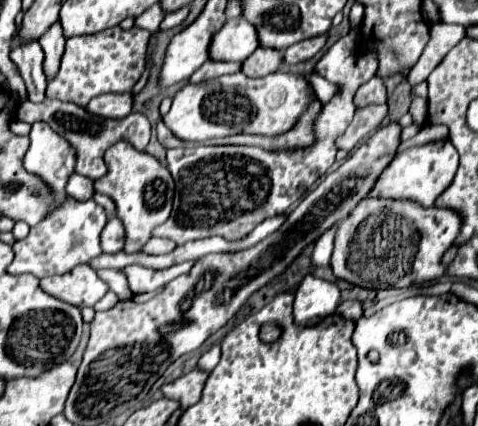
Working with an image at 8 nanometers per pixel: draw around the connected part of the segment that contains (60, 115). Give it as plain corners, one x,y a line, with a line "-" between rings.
25,100
17,112
17,118
23,120
23,122
37,122
37,120
45,120
51,124
51,128
55,132
63,132
65,140
73,146
73,150
77,152
77,164
75,164
75,172
77,174
83,174
91,180
97,180
101,178
107,168
105,168
105,162
103,162
103,152
113,146
115,142
119,140
127,140
131,142
137,150
145,150
147,144
149,144
149,136
151,136
151,126
149,126
149,120
143,116
143,114
129,114
125,118
119,118
119,120
107,120
107,118
99,118
99,116
93,116
89,112
85,112
85,108
77,106
77,104
65,104
65,102
59,102
59,100
45,100
41,104
33,104
29,100

